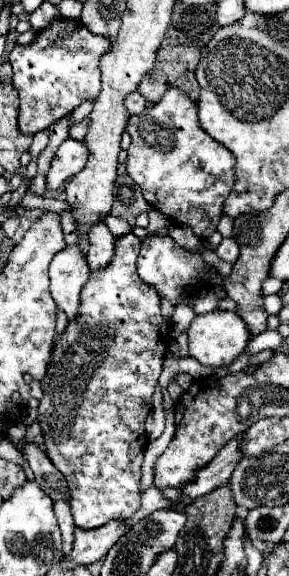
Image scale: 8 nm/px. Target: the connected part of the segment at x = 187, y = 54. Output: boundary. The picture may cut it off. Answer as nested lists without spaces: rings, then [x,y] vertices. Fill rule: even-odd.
[[[168,45],[160,47],[156,53],[154,73],[146,73],[138,85],[138,93],[146,97],[148,103],[158,103],[170,87],[178,87],[190,95],[192,101],[198,99],[200,85],[196,81],[196,65],[200,61],[200,51],[188,45]]]

